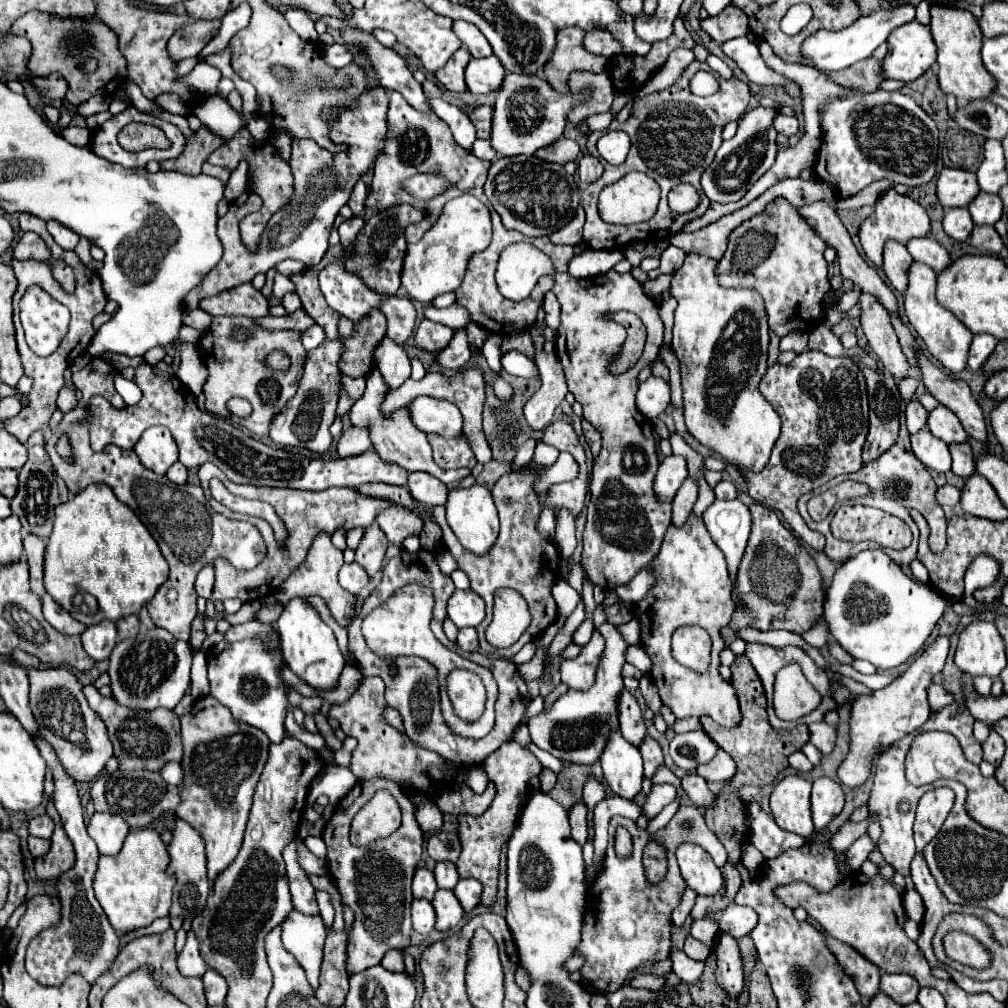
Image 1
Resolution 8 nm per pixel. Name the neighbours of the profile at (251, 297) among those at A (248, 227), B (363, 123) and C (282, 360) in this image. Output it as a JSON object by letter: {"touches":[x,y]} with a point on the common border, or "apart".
{"A":"apart","B":{"touches":[222,291]},"C":"apart"}

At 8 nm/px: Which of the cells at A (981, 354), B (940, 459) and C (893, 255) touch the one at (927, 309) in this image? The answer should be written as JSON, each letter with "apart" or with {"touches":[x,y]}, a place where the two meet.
{"A":{"touches":[968,351]},"B":"apart","C":{"touches":[907,276]}}

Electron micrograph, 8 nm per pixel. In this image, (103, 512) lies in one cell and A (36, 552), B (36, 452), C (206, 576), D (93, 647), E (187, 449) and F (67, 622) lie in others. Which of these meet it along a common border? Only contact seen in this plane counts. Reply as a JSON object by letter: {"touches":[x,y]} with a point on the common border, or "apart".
{"A":{"touches":[43,566]},"B":{"touches":[54,516]},"C":"apart","D":{"touches":[100,621]},"E":"apart","F":{"touches":[64,609]}}

